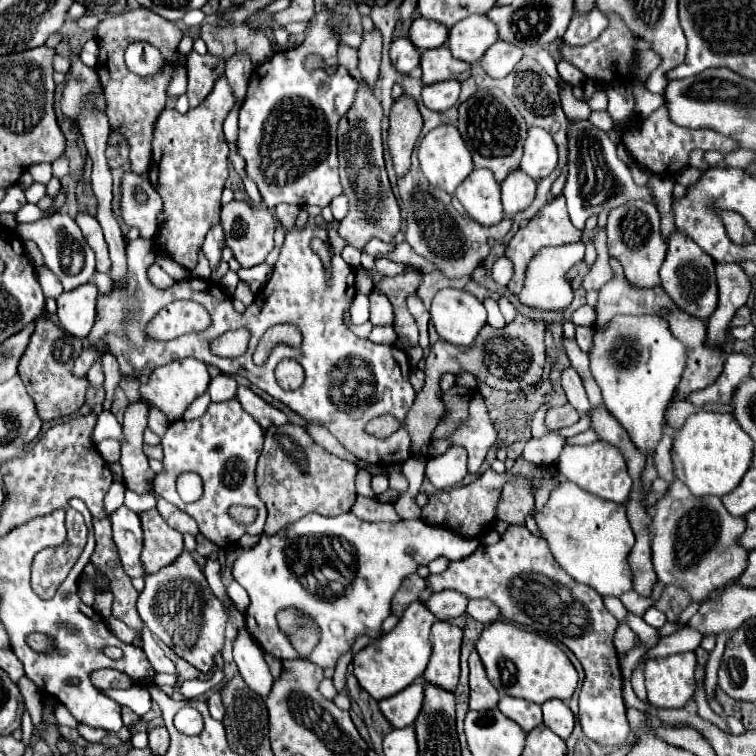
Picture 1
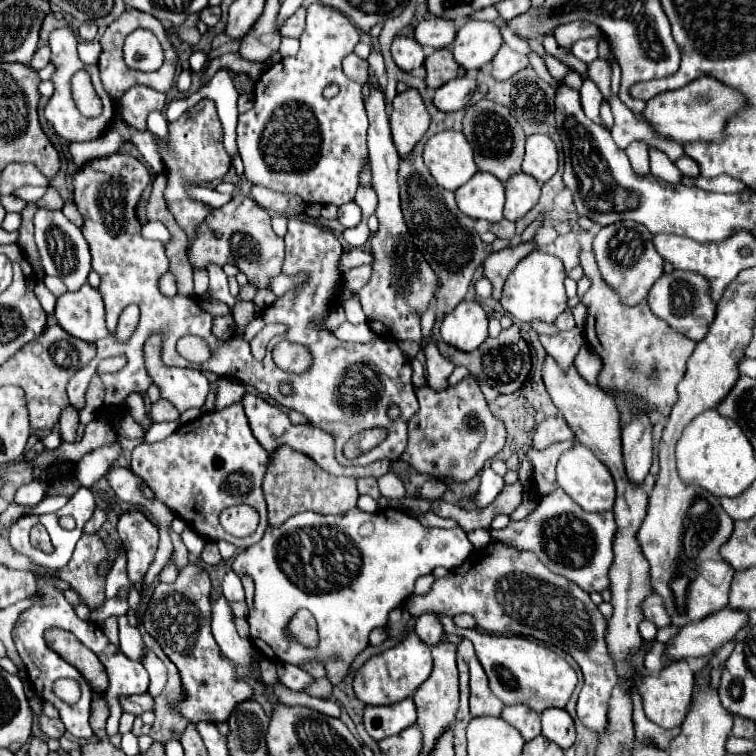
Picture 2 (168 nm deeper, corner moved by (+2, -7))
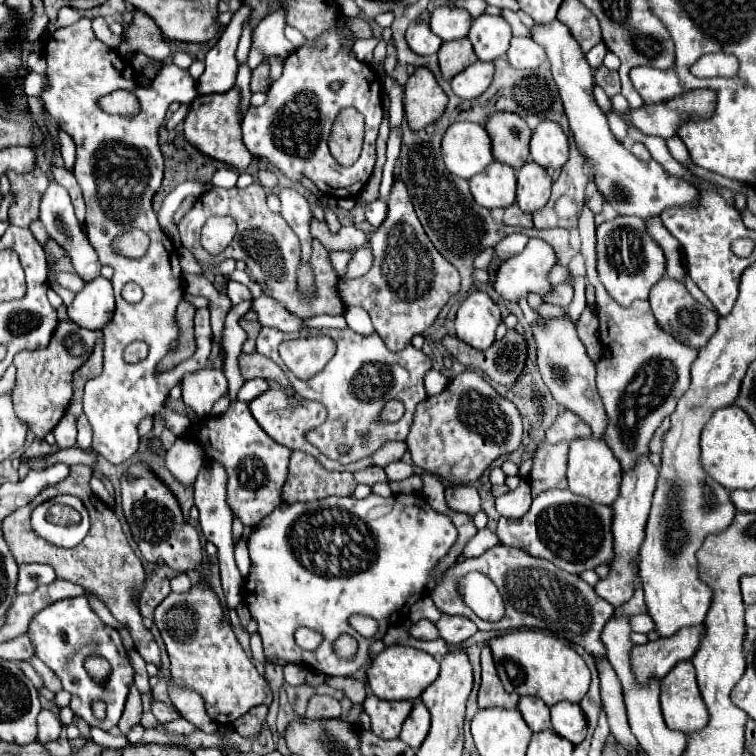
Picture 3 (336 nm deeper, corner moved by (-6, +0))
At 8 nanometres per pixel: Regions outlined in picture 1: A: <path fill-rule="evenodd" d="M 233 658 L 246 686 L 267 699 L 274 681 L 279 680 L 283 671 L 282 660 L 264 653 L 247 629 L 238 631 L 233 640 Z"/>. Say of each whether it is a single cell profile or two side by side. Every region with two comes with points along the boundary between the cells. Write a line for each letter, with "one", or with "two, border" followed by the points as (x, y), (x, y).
A: two, border (264, 653), (264, 660), (274, 680)

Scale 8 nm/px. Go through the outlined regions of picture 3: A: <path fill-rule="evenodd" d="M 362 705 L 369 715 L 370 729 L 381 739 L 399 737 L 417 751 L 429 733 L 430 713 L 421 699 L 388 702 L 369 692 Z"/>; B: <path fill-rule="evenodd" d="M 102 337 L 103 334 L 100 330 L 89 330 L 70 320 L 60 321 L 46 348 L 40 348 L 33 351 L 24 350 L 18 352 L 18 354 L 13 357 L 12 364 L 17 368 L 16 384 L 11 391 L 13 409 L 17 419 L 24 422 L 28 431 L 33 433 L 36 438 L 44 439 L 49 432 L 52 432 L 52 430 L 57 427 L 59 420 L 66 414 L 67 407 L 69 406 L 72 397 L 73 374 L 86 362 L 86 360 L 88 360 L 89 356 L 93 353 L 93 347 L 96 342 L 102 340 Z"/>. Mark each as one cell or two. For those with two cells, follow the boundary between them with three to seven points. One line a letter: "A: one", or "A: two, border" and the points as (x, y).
A: two, border (412, 701), (410, 712), (402, 722), (399, 736)
B: one

